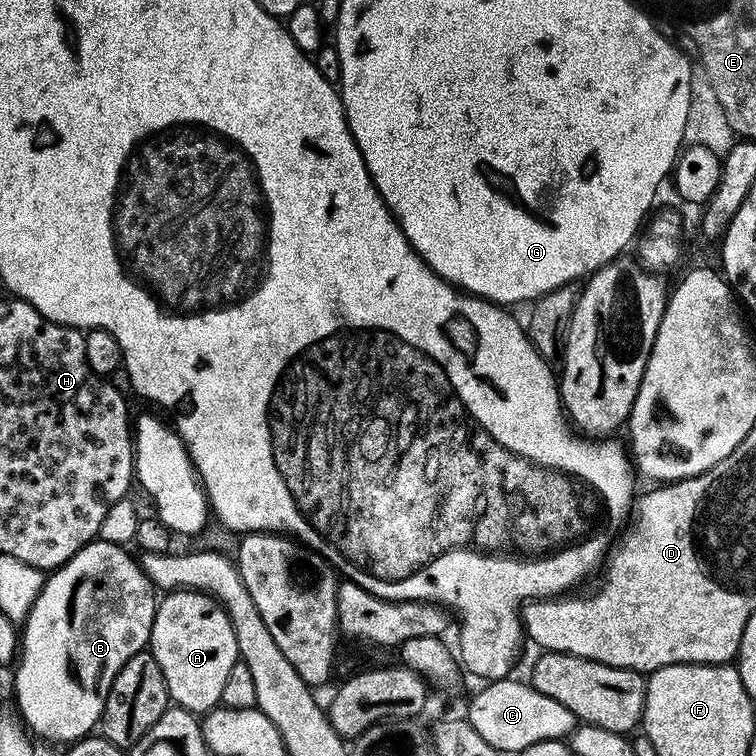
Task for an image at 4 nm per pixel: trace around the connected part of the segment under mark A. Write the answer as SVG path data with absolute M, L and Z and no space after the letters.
M177 590L165 598L157 605L155 622L176 624L176 640L160 640L160 628L154 628L150 651L166 678L169 699L192 715L207 715L221 705L226 682L241 659L235 628L222 606L204 593Z

